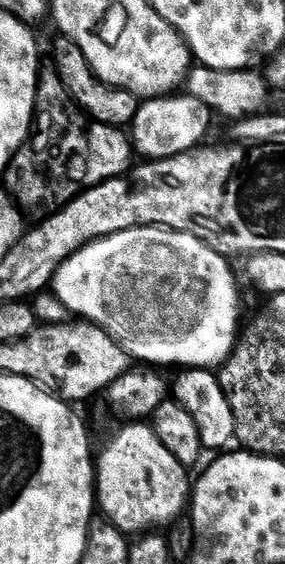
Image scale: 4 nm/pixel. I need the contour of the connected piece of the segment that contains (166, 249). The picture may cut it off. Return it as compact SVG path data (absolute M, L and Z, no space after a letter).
M135 227L122 233L114 233L105 239L95 239L78 253L74 253L66 262L68 267L68 310L81 320L98 324L118 346L133 360L141 359L141 364L173 363L180 369L216 369L232 356L236 341L242 331L240 323L240 287L232 276L232 267L225 256L210 249L198 237L185 231L169 231L163 227Z

